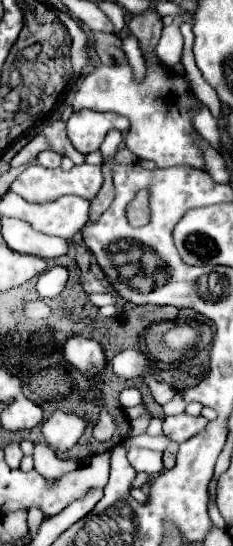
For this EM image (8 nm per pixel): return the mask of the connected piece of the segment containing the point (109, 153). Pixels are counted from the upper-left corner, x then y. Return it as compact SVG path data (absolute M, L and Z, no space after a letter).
M111 130L107 136L105 136L105 140L103 140L103 144L101 144L101 152L103 152L103 158L105 160L111 160L113 158L113 154L117 152L117 148L119 148L119 144L121 144L121 134L113 134L115 130Z

